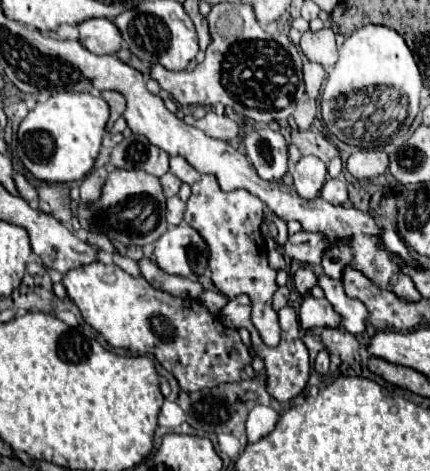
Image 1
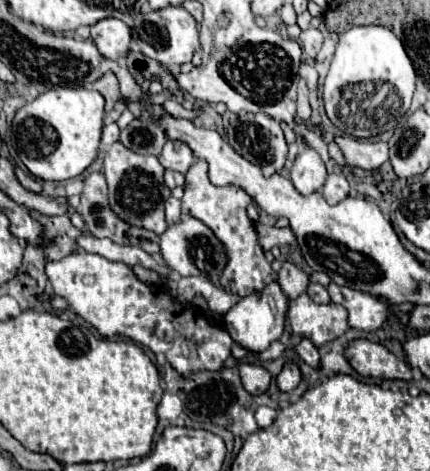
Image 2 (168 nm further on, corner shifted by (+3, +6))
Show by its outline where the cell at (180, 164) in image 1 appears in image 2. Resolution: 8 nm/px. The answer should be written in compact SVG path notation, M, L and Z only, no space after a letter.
M167 141L165 147L163 147L163 153L159 157L159 163L165 169L187 173L187 169L195 163L195 157L193 157L191 149L185 143L181 143L181 141Z

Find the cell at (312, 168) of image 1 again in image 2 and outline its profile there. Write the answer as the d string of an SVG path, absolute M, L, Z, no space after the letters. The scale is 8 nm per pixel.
M303 149L291 169L291 181L301 195L311 195L319 191L325 183L327 171L315 149Z

